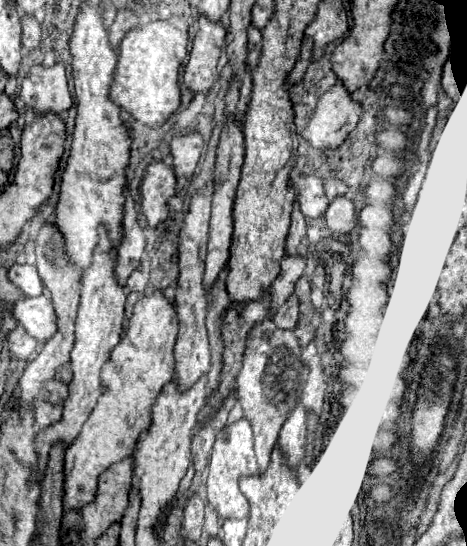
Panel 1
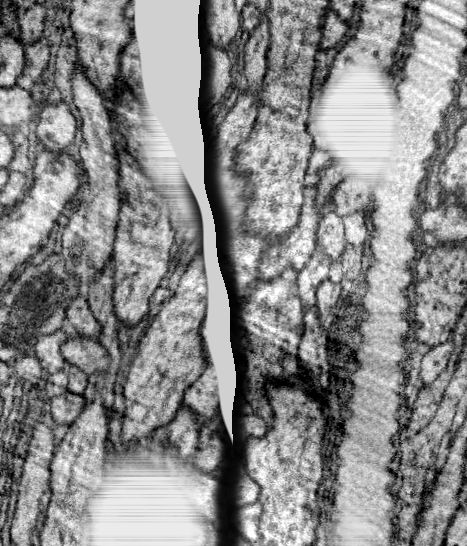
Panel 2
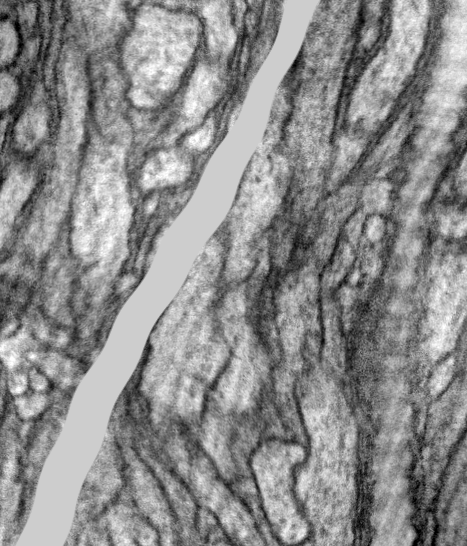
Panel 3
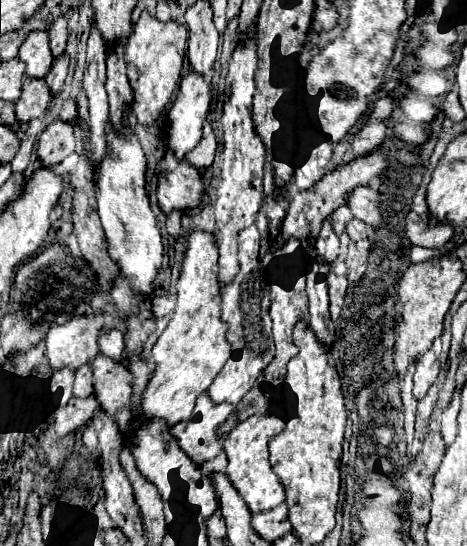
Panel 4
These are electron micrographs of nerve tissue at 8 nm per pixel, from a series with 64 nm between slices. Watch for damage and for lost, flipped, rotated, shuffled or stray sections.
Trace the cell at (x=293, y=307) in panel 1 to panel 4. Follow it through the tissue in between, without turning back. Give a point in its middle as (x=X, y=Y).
(x=328, y=245)

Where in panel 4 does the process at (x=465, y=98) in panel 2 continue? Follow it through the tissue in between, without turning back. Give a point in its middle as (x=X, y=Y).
(x=451, y=105)

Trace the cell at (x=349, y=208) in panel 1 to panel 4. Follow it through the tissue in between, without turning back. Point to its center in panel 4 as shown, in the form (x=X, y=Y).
(x=357, y=230)

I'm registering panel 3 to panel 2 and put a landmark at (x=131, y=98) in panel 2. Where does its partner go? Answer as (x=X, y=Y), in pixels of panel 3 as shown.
(x=119, y=88)

